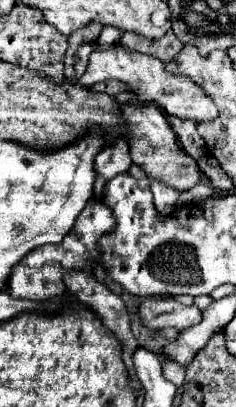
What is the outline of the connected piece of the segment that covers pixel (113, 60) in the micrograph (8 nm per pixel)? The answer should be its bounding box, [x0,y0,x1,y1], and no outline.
[79,44,217,122]

